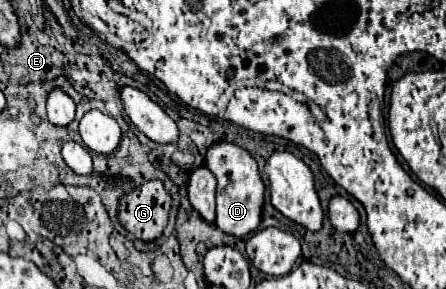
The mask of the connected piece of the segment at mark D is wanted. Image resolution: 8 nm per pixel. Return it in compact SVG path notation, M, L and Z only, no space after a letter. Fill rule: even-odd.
M220 142L220 144L214 144L208 150L208 168L216 176L217 181L216 226L222 232L232 234L232 236L246 236L246 234L254 232L260 226L260 220L262 220L262 204L264 204L264 182L262 182L262 178L258 174L256 160L246 150L242 150L240 146L230 144L230 142Z

